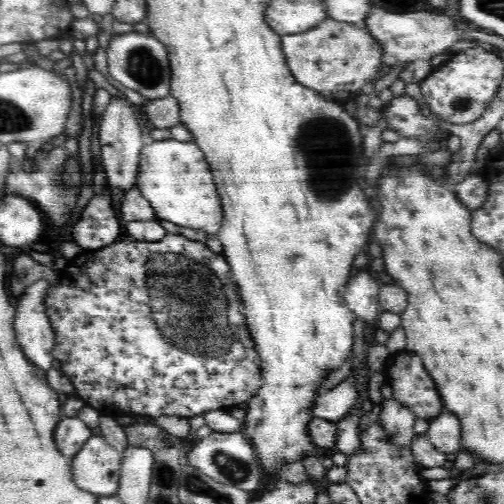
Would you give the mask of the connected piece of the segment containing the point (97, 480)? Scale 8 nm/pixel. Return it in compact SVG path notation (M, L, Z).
M92 436L71 459L74 482L97 496L113 495L119 488L123 454L103 436Z

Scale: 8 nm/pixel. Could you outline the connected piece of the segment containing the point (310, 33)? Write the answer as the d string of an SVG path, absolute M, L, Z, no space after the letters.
M328 17L311 29L282 35L281 45L289 69L296 80L320 91L328 100L344 105L360 88L379 78L384 64L384 45L378 42L366 26Z

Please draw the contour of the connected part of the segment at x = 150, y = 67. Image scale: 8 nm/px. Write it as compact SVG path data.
M136 31L113 35L107 48L108 70L112 78L124 86L136 90L148 99L161 99L169 96L170 69L166 49L151 33Z

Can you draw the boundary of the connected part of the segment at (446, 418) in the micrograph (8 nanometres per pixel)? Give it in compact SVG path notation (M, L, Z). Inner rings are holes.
M442 414L442 418L436 418L429 422L427 432L428 442L433 444L436 452L442 454L457 454L460 449L460 426L458 420L450 414Z

